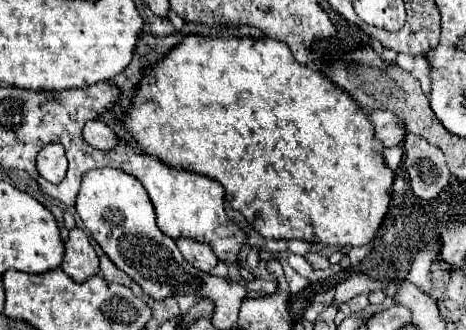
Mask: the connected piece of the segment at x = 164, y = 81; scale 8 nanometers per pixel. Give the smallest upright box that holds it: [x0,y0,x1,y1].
[123,36,393,246]

